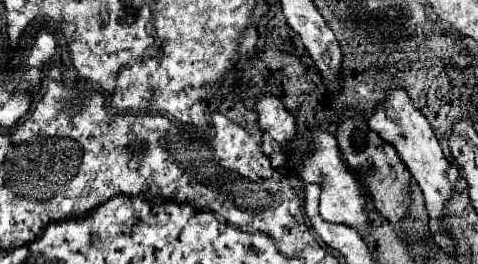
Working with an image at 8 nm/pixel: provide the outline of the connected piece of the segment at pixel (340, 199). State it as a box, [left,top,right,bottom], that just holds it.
[300,128,370,232]

